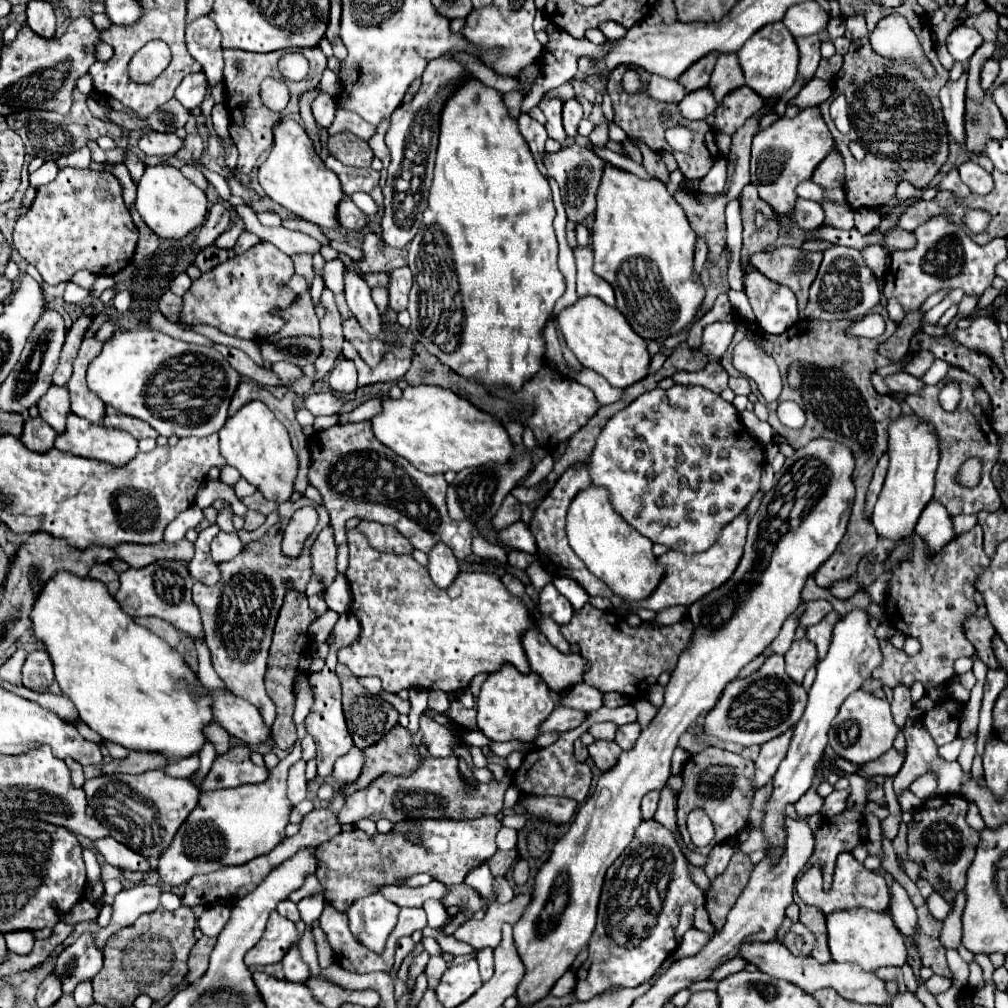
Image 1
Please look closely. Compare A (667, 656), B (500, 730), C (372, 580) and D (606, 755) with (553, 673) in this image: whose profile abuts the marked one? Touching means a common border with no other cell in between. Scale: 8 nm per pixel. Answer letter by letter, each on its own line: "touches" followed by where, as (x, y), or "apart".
A: touches (586, 663)
B: touches (544, 681)
C: touches (523, 647)
D: apart

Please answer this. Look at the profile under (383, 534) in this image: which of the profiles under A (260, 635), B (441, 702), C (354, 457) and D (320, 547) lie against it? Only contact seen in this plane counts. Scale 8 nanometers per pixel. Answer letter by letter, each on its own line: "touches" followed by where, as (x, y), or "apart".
A: apart
B: apart
C: touches (394, 527)
D: apart

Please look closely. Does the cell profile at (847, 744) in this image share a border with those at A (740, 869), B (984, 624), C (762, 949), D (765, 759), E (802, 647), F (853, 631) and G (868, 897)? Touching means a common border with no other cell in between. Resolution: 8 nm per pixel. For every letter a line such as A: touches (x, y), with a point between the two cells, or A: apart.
A: apart
B: apart
C: apart
D: apart
E: apart
F: touches (837, 713)
G: apart

